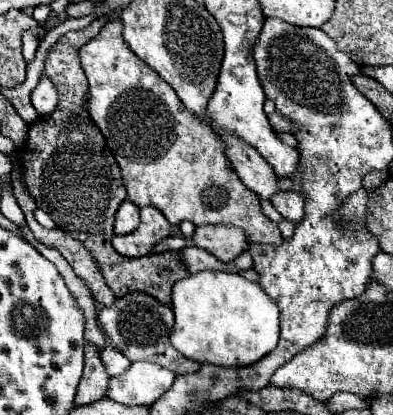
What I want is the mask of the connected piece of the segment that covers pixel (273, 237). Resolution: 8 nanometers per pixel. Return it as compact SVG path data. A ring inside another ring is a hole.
M121 20L107 22L93 40L81 46L79 60L89 80L87 112L105 136L107 146L111 148L121 168L127 196L135 206L161 208L161 212L173 226L181 224L183 220L191 220L195 226L231 224L245 232L249 244L281 246L283 238L277 224L263 214L257 194L245 188L245 184L239 180L237 172L225 156L225 144L221 142L221 138L211 130L209 124L201 122L179 102L179 96L173 92L173 88L149 64L133 54L127 42L123 42Z

